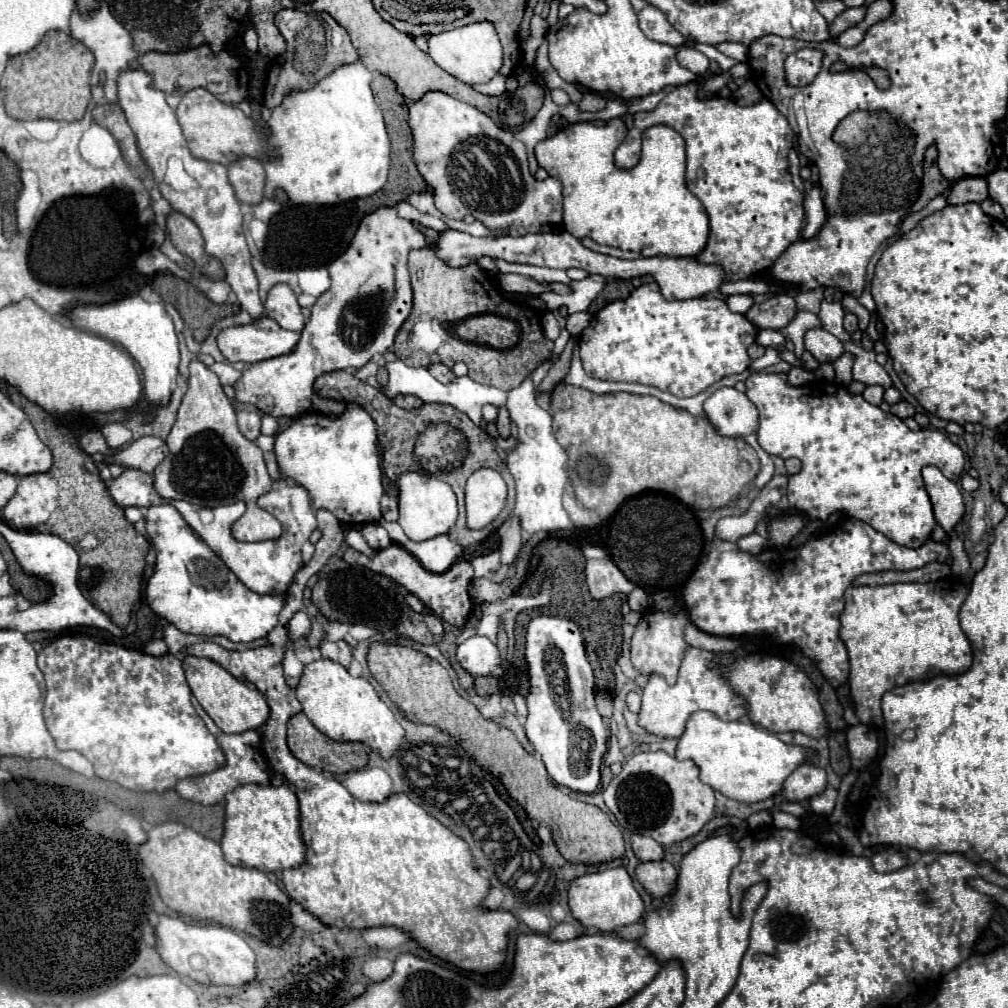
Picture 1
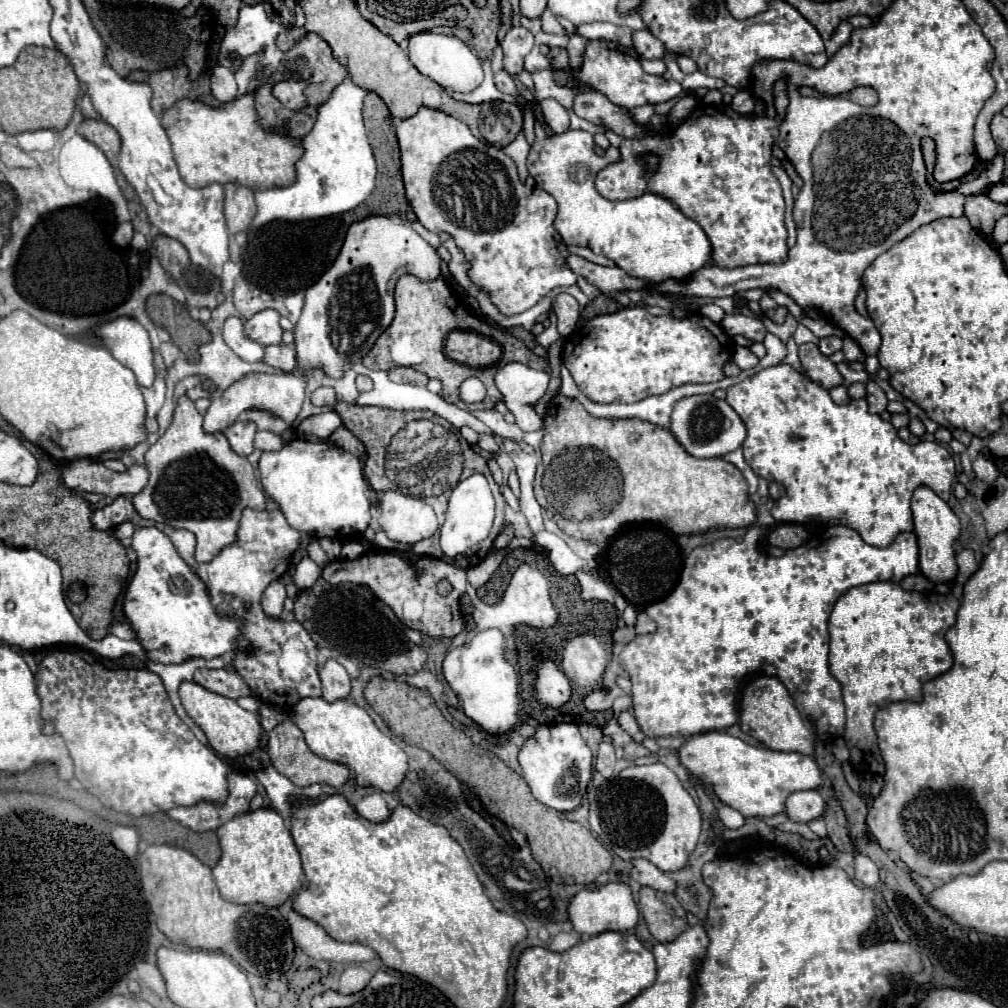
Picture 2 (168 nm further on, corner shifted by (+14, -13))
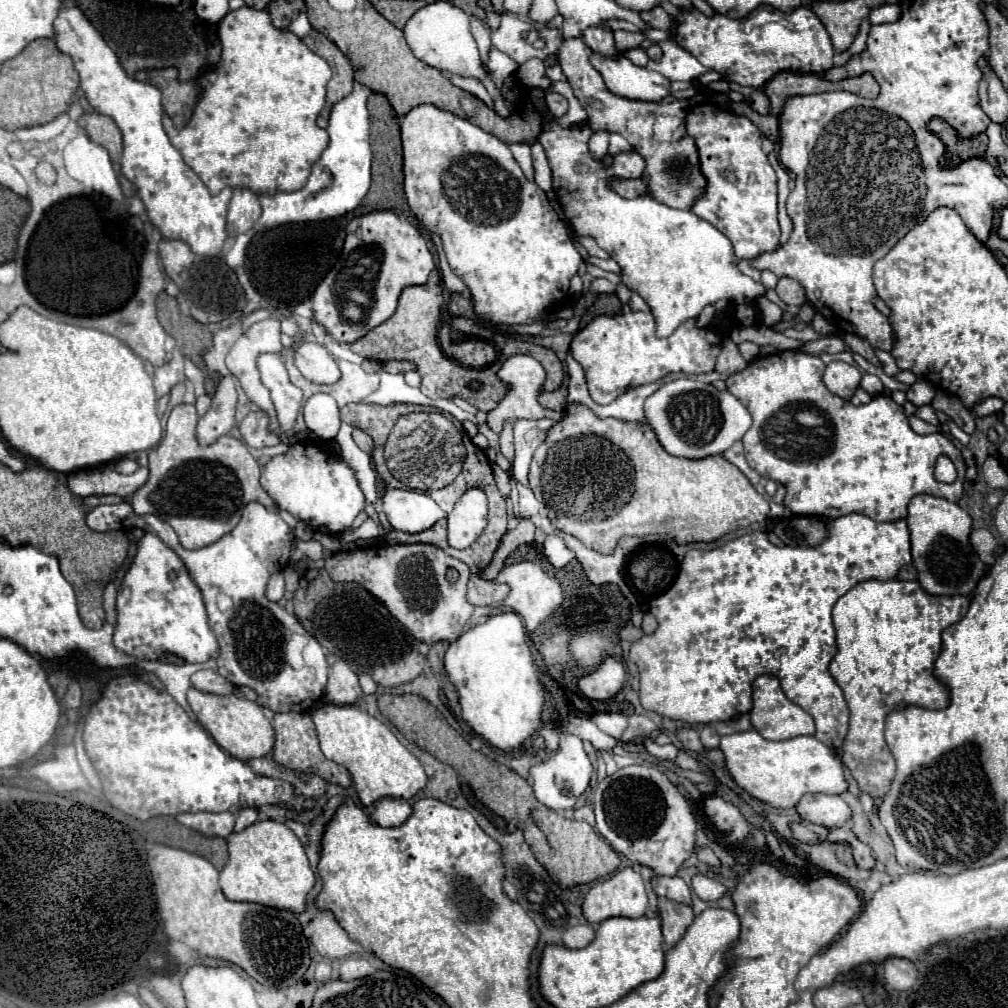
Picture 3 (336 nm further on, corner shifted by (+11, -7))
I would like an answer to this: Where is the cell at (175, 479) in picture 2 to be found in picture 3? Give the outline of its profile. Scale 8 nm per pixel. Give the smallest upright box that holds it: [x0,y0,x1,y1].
[132,404,274,550]

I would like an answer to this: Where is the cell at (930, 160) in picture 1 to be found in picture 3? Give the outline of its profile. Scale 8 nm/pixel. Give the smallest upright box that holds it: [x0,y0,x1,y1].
[928,118,988,160]

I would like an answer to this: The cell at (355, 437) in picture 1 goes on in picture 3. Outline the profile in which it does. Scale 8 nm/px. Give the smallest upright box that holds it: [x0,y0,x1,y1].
[260,442,364,534]

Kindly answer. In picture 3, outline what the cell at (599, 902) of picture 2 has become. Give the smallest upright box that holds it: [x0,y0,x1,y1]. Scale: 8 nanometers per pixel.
[584,868,648,924]

